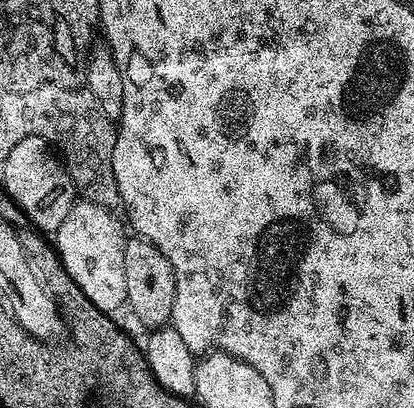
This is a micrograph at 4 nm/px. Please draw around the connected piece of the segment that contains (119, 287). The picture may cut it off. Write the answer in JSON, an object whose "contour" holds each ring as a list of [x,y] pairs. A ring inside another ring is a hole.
{"contour":[[[77,200],[74,201],[71,212],[67,212],[67,220],[63,220],[63,224],[55,232],[55,249],[71,280],[75,280],[75,284],[79,284],[83,292],[87,292],[87,300],[91,300],[95,308],[106,312],[126,303],[127,276],[123,266],[123,252],[127,230],[123,222],[121,227],[117,216],[104,206]]]}

